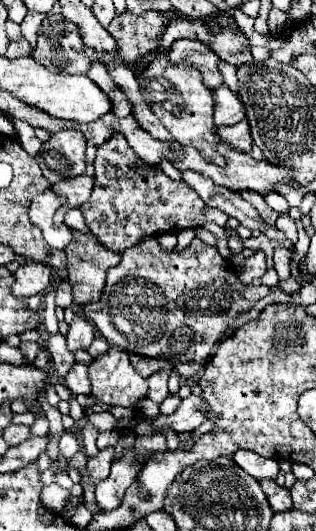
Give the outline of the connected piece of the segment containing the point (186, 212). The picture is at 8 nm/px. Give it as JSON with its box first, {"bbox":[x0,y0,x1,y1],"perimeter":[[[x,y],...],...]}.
{"bbox":[82,135,228,253],"perimeter":[[[116,135],[98,147],[94,167],[94,191],[88,203],[82,205],[82,211],[94,237],[98,237],[98,241],[114,253],[122,253],[124,249],[136,245],[142,235],[178,233],[182,229],[202,227],[204,223],[216,223],[224,227],[228,221],[226,213],[204,205],[200,197],[188,189],[188,185],[182,181],[172,181],[158,167],[142,163],[122,135]]]}

